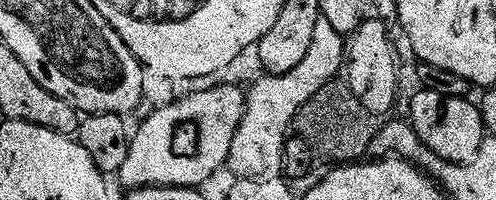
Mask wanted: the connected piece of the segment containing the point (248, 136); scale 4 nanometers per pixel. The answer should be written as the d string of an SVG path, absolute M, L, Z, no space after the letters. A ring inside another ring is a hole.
M322 16L320 22L316 22L312 50L308 50L304 62L300 62L296 70L288 70L288 74L279 76L264 74L253 82L246 98L246 113L242 116L242 124L236 130L236 138L232 142L229 171L242 172L238 174L249 174L254 178L276 178L283 173L286 141L298 110L320 90L324 90L324 86L328 86L328 82L334 80L342 69L345 41L345 37L332 27L332 22Z

